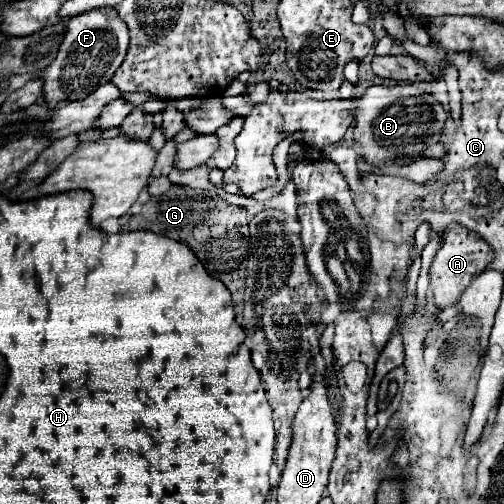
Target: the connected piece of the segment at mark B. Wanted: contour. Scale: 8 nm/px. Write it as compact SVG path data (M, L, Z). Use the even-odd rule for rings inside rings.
M370 86L362 98L356 100L312 100L282 96L276 90L270 92L266 102L254 104L244 120L244 130L236 138L238 156L234 164L224 170L222 182L236 184L244 194L254 194L276 184L276 168L272 162L274 148L282 142L282 136L304 132L302 142L322 150L324 144L336 144L346 130L354 124L354 146L368 164L392 162L398 154L416 158L426 142L432 140L446 124L448 112L434 100L432 94L420 94L412 98L394 98L386 86Z

